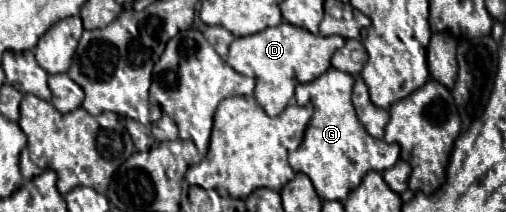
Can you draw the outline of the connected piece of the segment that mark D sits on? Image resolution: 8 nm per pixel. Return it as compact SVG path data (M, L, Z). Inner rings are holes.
M282 22L274 28L266 28L262 32L236 38L230 44L226 62L238 74L256 78L254 96L258 104L264 108L268 116L278 116L286 106L290 106L296 84L310 82L324 74L330 68L332 54L342 46L342 36L316 36L312 32L304 32L304 28L296 28L288 22Z

